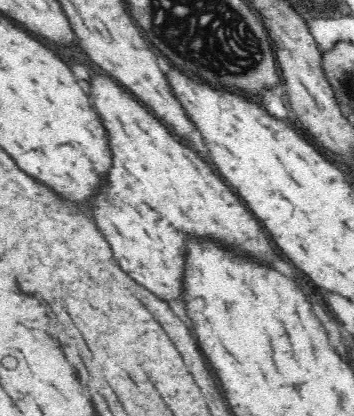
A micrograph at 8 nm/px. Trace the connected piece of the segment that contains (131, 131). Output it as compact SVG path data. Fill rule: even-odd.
M91 76L89 96L95 96L97 114L109 132L113 168L105 180L111 196L137 208L145 220L165 220L183 236L215 234L215 238L235 242L235 246L243 246L243 250L251 250L251 254L259 254L259 258L271 262L273 252L257 220L251 218L241 200L193 150L179 144L153 114L135 102L131 94L117 86L109 76ZM133 156L137 156L135 166L121 166L121 158Z

